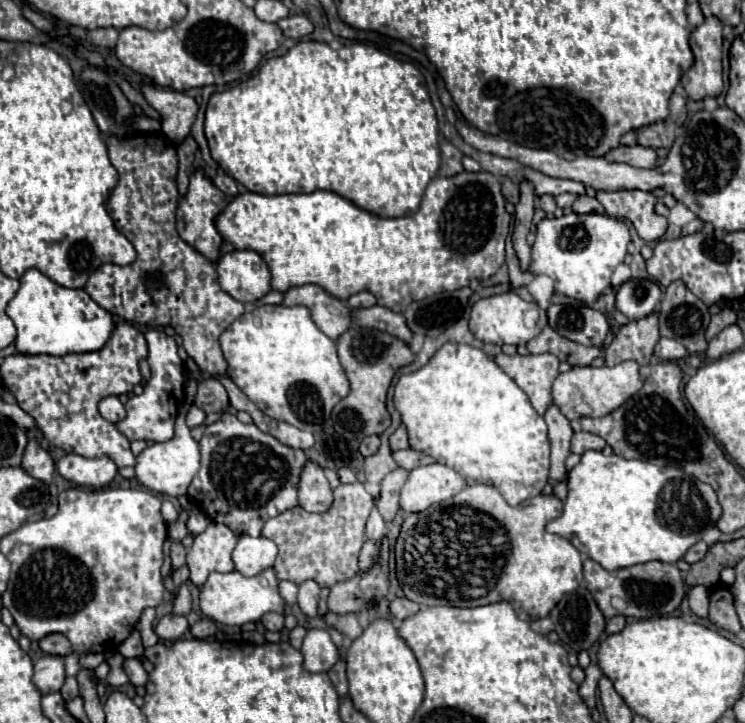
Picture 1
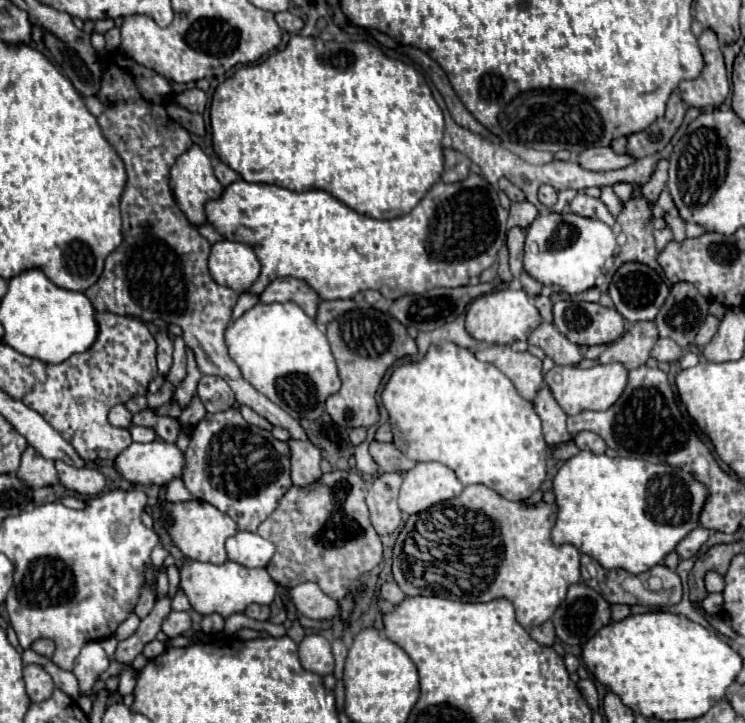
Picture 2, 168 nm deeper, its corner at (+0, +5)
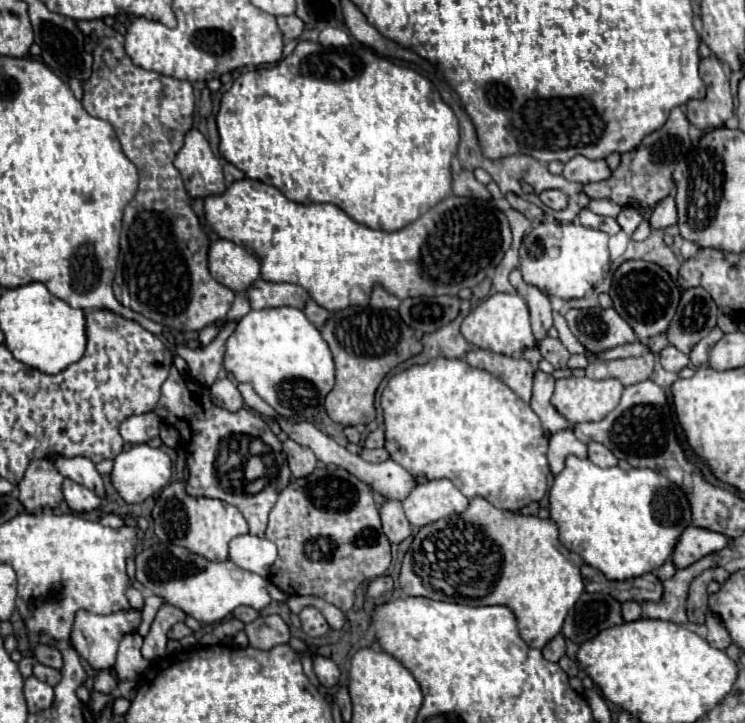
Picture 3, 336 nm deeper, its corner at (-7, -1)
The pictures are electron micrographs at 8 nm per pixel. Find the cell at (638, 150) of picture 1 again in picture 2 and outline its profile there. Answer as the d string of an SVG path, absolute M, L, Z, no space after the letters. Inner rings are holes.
M592 147L592 149L586 149L580 153L580 159L578 163L584 167L584 169L590 169L590 171L610 171L610 169L620 169L620 167L626 167L626 165L632 165L636 159L628 153L614 153L612 147Z

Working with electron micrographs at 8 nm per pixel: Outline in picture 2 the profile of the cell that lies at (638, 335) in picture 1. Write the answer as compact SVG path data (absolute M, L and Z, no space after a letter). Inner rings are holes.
M654 321L634 323L620 339L616 339L600 357L600 363L622 363L626 369L644 365L650 357L654 343L658 341L658 329Z

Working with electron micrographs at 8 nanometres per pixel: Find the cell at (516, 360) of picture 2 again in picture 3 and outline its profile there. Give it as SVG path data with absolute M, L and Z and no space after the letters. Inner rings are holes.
M473 347L467 353L465 361L471 367L485 369L491 375L495 375L497 379L501 379L523 401L531 399L531 387L533 387L535 369L533 369L533 365L527 359L523 359L523 357L515 359L515 357L507 357L507 355L499 355L499 353L487 351L487 349Z

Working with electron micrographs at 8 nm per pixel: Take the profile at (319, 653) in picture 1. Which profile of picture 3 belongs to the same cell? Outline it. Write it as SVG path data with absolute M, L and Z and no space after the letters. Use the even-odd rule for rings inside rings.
M315 657L313 661L313 669L315 669L315 675L319 679L319 683L323 687L335 687L337 681L339 681L339 667L331 661L331 659L325 659L325 657Z

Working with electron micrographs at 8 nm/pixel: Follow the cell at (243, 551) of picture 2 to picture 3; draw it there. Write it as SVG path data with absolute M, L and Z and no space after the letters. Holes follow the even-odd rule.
M249 533L239 535L229 543L229 559L241 569L267 577L271 563L277 559L277 547L265 537L255 537Z

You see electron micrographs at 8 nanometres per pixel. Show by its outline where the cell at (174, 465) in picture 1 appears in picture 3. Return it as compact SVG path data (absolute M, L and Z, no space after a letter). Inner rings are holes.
M133 445L129 451L123 451L113 461L111 483L125 503L143 503L147 497L159 493L165 485L171 483L171 459L165 451L149 445Z

